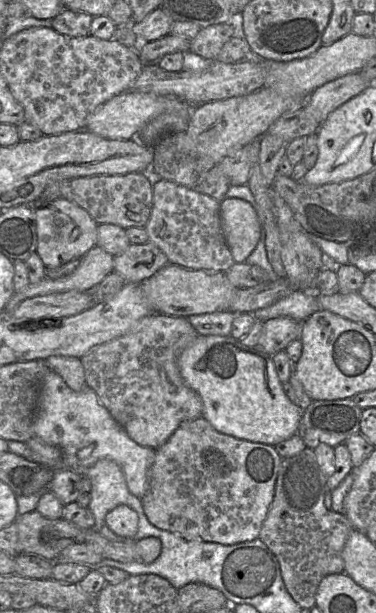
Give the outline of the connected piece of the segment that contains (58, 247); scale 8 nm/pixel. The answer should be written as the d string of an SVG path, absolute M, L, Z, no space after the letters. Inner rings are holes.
M58 198L53 201L44 201L44 200L39 200L38 202L35 202L34 204L28 204L28 205L33 205L33 210L35 214L35 222L36 222L36 232L37 232L37 249L36 253L39 255L41 258L44 266L46 268L56 268L59 267L73 259L80 259L82 256L84 256L91 248L93 248L95 245L97 245L97 228L98 228L98 223L89 215L89 213L78 206L77 204L64 199L64 198Z

